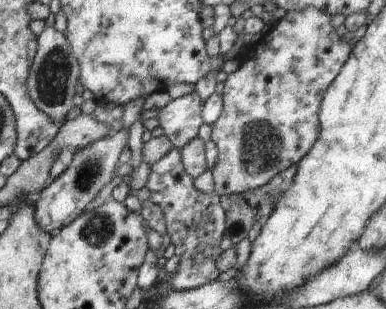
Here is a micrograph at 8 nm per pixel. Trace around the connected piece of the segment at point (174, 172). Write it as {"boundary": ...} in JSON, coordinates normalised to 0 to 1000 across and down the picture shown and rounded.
{"boundary":[[[456,476],[389,534],[376,602],[389,615],[386,644],[422,686],[433,757],[466,848],[456,874],[427,900],[440,932],[492,939],[560,909],[573,887],[560,838],[573,819],[570,786],[583,770],[583,680],[573,670],[567,628],[526,625],[503,605],[500,576],[477,550],[469,492]]]}

